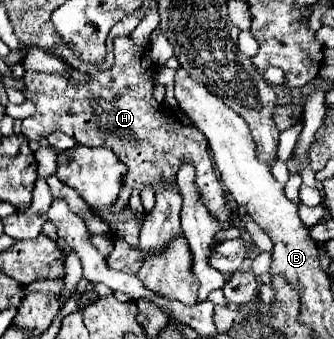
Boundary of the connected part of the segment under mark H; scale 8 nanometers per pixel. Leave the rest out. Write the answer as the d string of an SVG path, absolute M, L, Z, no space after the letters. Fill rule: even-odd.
M120 36L114 40L114 54L114 68L94 74L84 86L76 86L64 76L26 72L26 100L34 102L36 112L22 120L22 134L28 140L40 142L52 132L64 132L78 144L110 148L120 162L128 166L124 184L138 192L146 186L156 188L158 182L176 180L180 164L190 162L196 168L196 186L202 204L220 224L224 224L224 228L228 228L232 224L232 208L226 200L222 180L218 180L212 168L206 138L192 124L168 118L164 106L154 100L152 90L158 66L152 62L148 48L134 44L130 36Z

